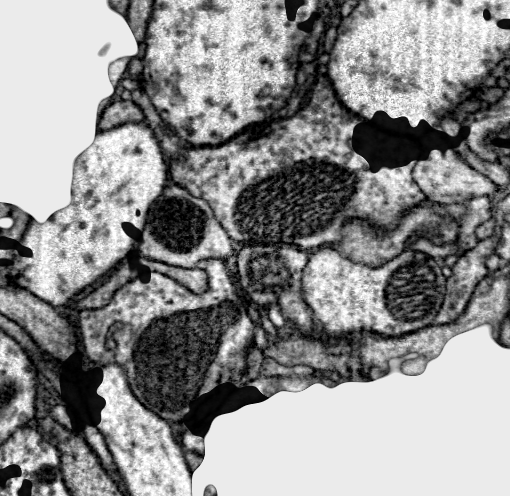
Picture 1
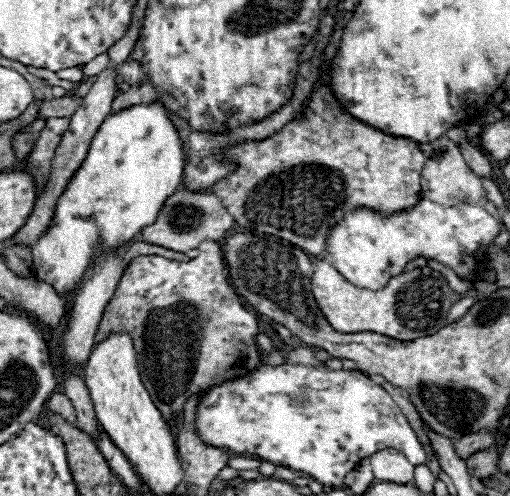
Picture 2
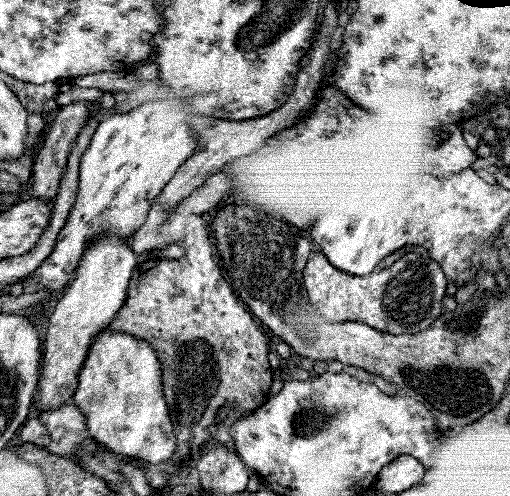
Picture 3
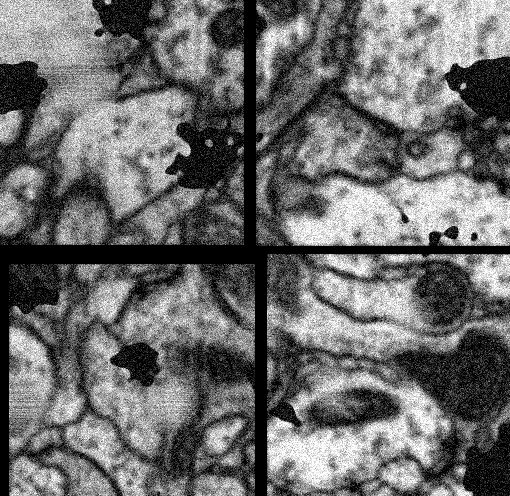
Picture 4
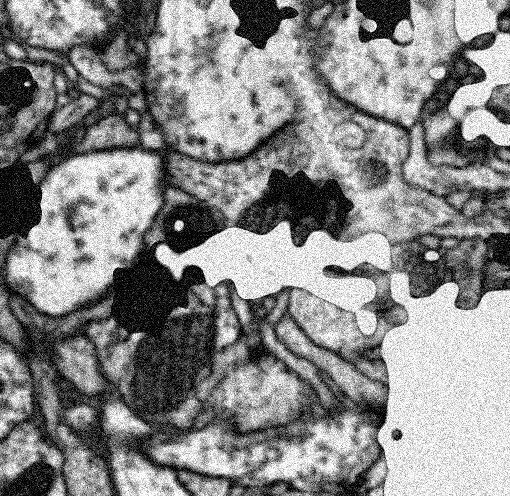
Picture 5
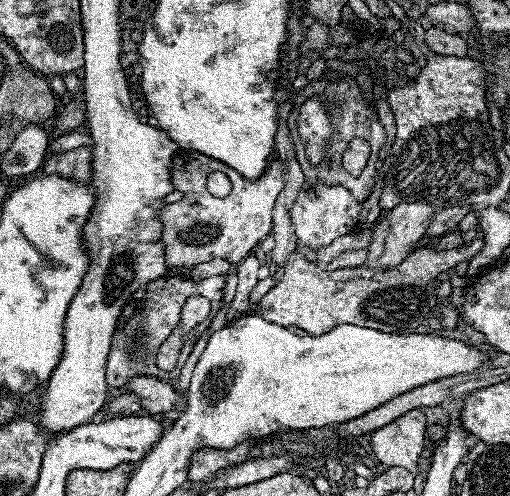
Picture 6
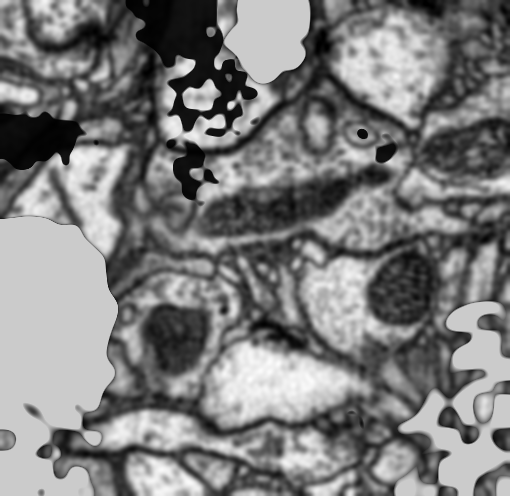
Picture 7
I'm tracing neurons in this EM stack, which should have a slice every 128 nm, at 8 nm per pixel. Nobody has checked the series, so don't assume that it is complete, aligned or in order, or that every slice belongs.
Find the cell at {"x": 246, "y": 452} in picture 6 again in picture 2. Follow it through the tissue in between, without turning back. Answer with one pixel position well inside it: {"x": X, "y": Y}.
{"x": 202, "y": 463}

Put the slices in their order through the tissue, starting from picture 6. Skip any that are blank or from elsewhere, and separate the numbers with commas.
6, 7, 5, 1, 2, 3, 4

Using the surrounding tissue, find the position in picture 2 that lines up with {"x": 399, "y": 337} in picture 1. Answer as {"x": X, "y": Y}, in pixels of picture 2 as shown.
{"x": 401, "y": 347}

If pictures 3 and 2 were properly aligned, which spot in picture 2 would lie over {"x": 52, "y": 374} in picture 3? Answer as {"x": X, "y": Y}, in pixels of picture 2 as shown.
{"x": 66, "y": 360}

